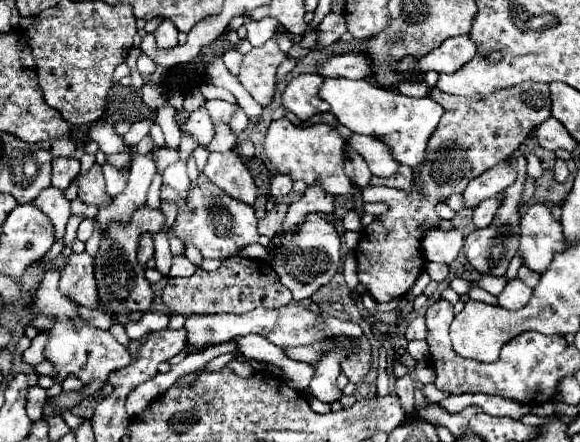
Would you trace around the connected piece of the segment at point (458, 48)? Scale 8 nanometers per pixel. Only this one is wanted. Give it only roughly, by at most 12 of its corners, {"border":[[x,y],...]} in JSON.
{"border":[[468,36],[444,40],[422,58],[402,58],[398,72],[454,74],[476,54]]}

